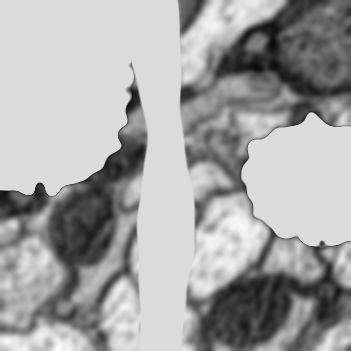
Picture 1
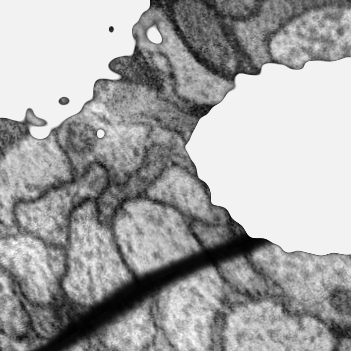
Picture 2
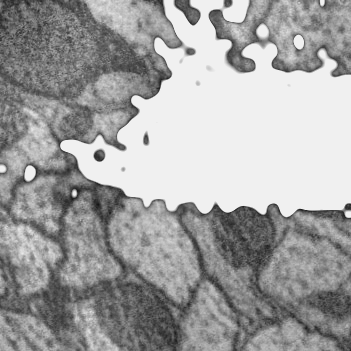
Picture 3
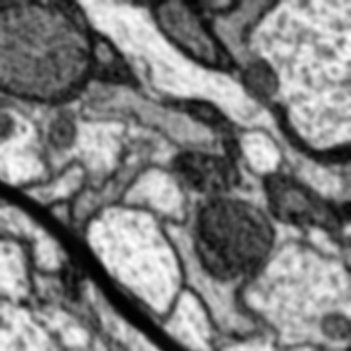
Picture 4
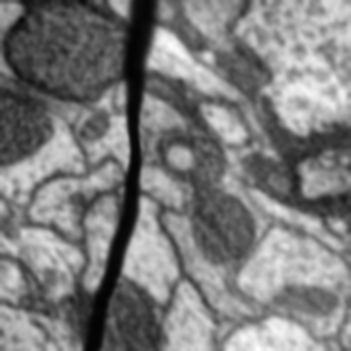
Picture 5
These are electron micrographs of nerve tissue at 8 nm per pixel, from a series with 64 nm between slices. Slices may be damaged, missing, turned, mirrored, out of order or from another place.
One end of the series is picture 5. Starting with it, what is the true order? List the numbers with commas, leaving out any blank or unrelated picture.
5, 3, 1, 4, 2

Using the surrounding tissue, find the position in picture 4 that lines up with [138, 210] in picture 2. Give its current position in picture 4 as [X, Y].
[112, 216]

